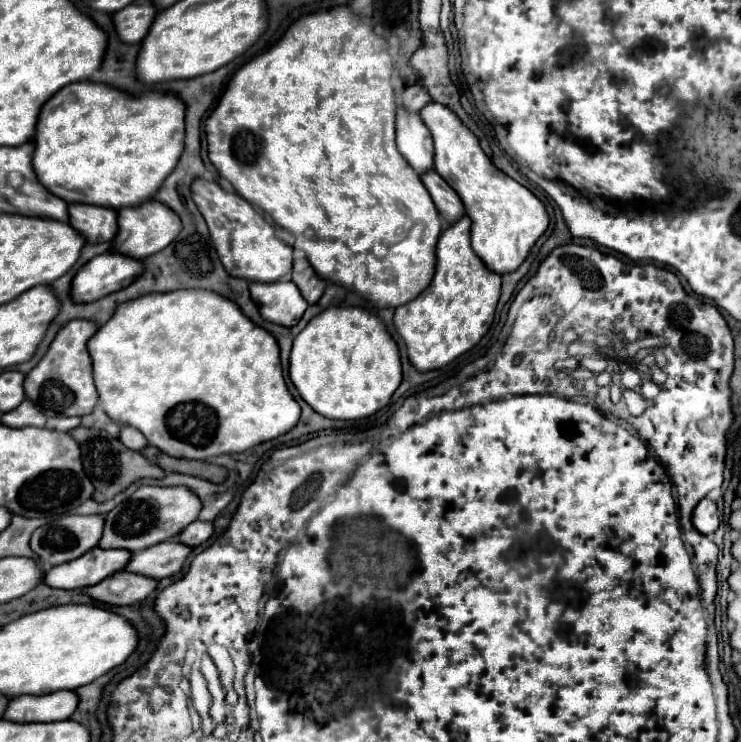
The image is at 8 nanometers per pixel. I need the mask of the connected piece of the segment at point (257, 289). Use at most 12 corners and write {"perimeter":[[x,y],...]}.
{"perimeter":[[250,281],[264,319],[292,327],[308,307],[290,281]]}

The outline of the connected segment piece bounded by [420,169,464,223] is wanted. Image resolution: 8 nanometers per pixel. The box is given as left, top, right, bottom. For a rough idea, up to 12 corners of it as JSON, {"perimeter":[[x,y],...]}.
{"perimeter":[[434,169],[420,175],[446,223],[464,215],[462,199]]}

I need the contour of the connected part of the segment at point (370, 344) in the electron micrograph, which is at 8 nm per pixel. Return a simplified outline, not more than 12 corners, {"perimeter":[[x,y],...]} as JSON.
{"perimeter":[[328,307],[290,353],[300,397],[362,419],[402,381],[398,343],[364,307]]}

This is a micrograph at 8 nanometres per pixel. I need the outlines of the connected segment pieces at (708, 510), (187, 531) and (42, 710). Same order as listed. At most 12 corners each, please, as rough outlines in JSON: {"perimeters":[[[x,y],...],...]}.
{"perimeters":[[[702,499],[692,511],[698,533],[712,537],[720,525],[716,503]],[[192,521],[174,539],[198,547],[212,535],[212,523]],[[74,691],[10,699],[2,715],[14,723],[68,719]]]}

